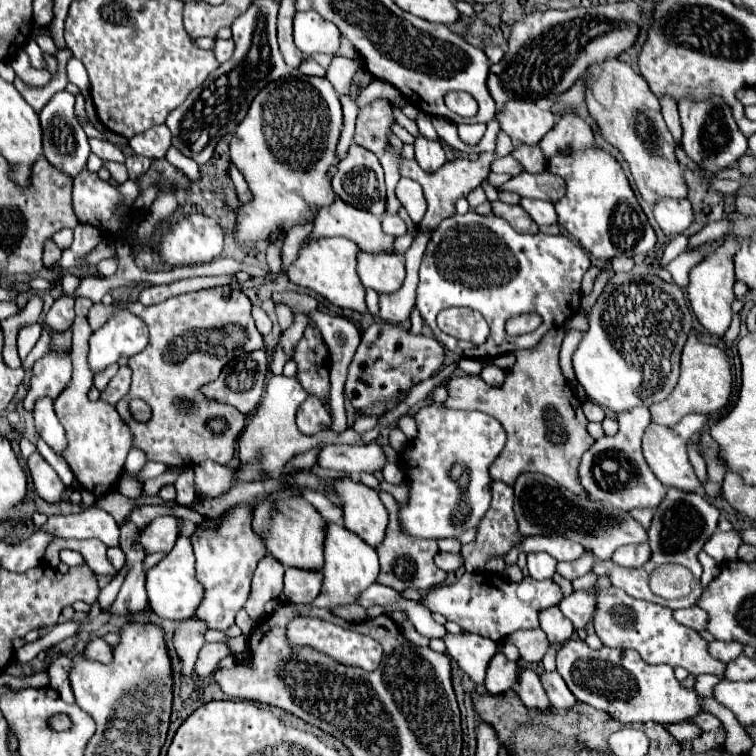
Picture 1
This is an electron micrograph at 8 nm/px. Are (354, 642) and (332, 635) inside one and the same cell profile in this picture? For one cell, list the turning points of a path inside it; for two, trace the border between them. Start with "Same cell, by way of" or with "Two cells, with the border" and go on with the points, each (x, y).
Same cell, by way of (341, 648)

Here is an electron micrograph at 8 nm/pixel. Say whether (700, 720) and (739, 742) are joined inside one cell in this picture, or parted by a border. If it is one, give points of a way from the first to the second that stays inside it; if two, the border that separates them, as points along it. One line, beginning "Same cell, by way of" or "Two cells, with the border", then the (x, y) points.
Two cells, with the border (705, 712), (710, 712), (711, 714), (714, 714), (716, 717), (718, 717), (718, 719), (720, 719), (720, 721), (722, 721), (723, 723), (722, 729)

